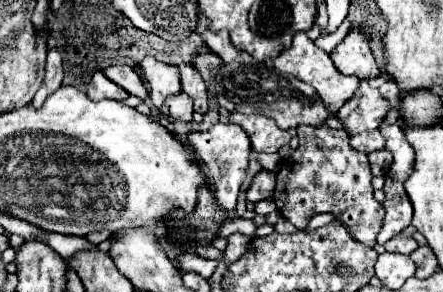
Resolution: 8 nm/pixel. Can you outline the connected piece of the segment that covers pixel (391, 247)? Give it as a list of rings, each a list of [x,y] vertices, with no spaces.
[[[392,237],[384,247],[386,247],[386,251],[410,255],[410,253],[418,247],[418,243],[416,243],[412,237]]]

